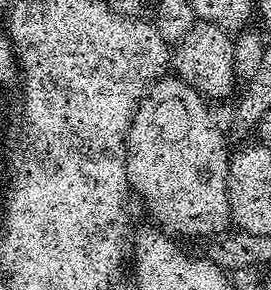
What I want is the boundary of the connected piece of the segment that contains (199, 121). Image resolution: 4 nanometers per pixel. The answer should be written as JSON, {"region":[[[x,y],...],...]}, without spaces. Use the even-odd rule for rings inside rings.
{"region":[[[163,75],[150,86],[138,104],[130,128],[130,140],[126,142],[126,166],[131,190],[144,199],[147,214],[151,218],[154,216],[163,230],[179,238],[213,239],[227,232],[232,225],[228,203],[228,167],[232,149],[226,146],[226,137],[218,130],[206,105],[209,105],[207,98],[197,93],[188,82],[176,75]]]}

